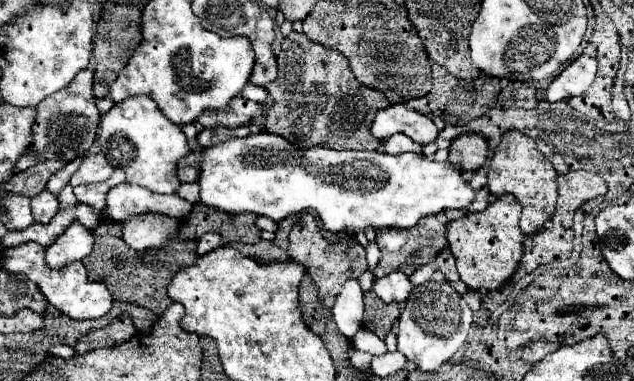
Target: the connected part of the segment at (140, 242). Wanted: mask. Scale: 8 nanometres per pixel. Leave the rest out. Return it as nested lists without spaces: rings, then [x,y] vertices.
[[[141,213],[131,215],[123,221],[123,239],[127,247],[141,251],[149,247],[167,245],[169,237],[177,231],[179,221],[167,215],[157,213]]]

